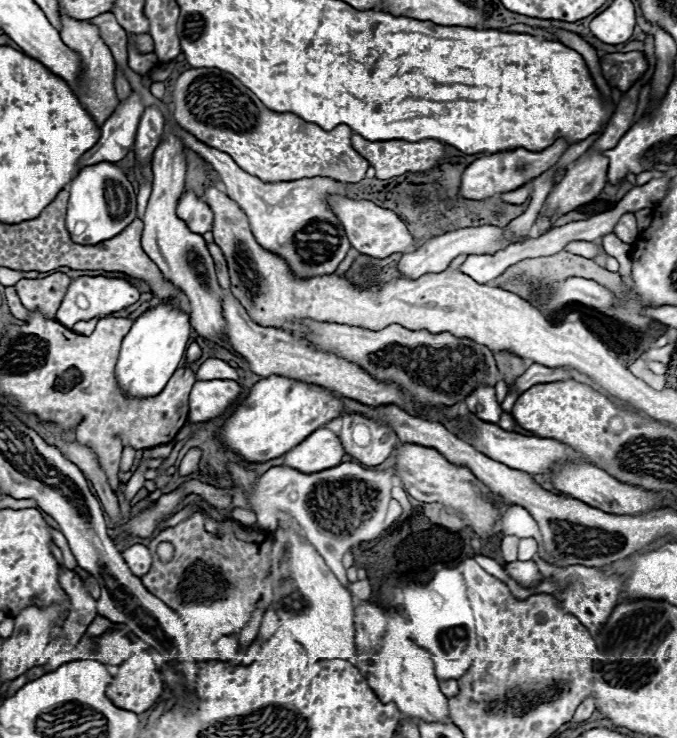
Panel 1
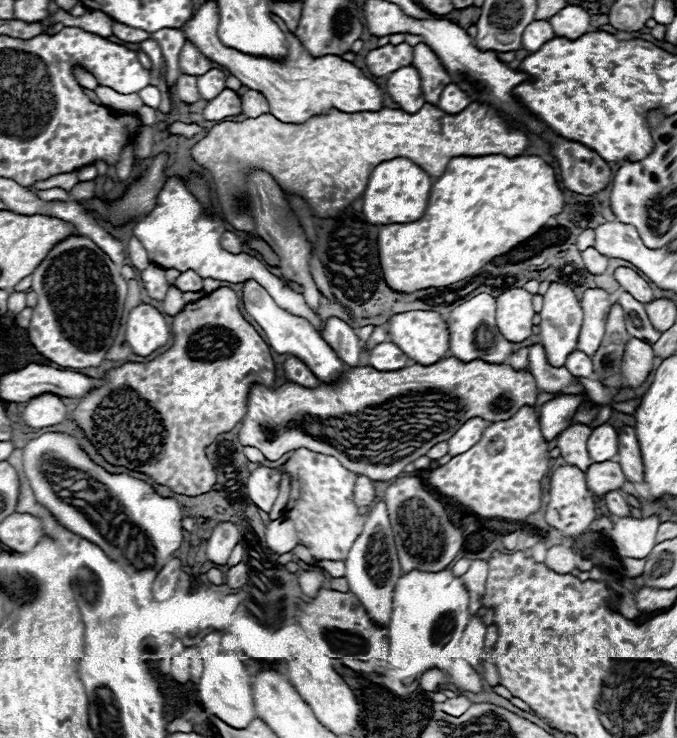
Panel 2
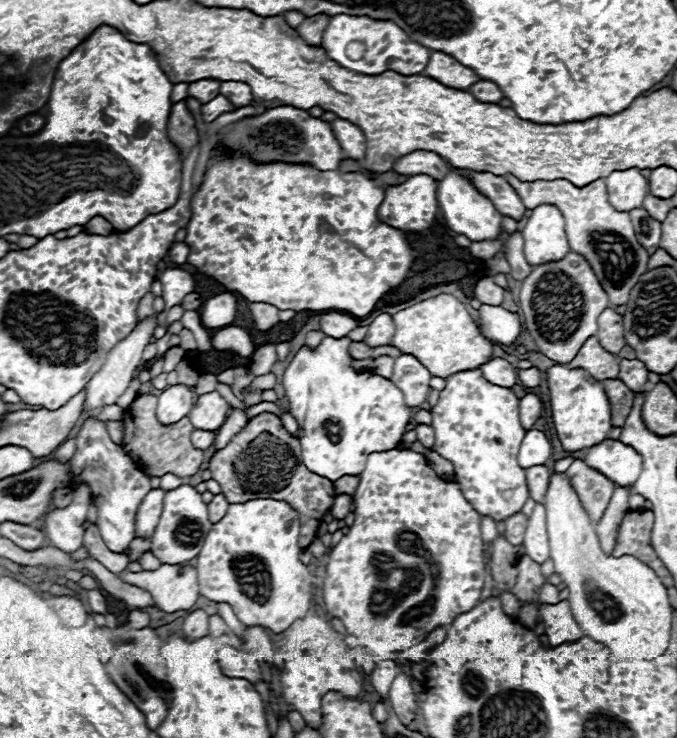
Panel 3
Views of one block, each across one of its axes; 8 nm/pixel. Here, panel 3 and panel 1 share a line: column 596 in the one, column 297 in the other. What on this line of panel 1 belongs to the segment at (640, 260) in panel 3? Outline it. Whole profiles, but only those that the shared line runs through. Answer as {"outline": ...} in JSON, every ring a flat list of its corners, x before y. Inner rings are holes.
{"outline":[[174,128,174,134,184,142,186,148,198,152,206,162,210,162,216,168,216,172,222,178,222,184,226,186,228,198,232,198,240,206,240,210,244,210,256,242,264,250,270,250,276,256,284,258,284,262,288,264,288,268,296,278,324,276,332,274,338,268,338,264,350,250,350,242,338,218,330,212,326,198,330,194,346,194,342,182,330,178,262,182,260,178,248,174,246,170,240,170,240,166,236,166,236,162,228,154,200,142,186,130]]}

